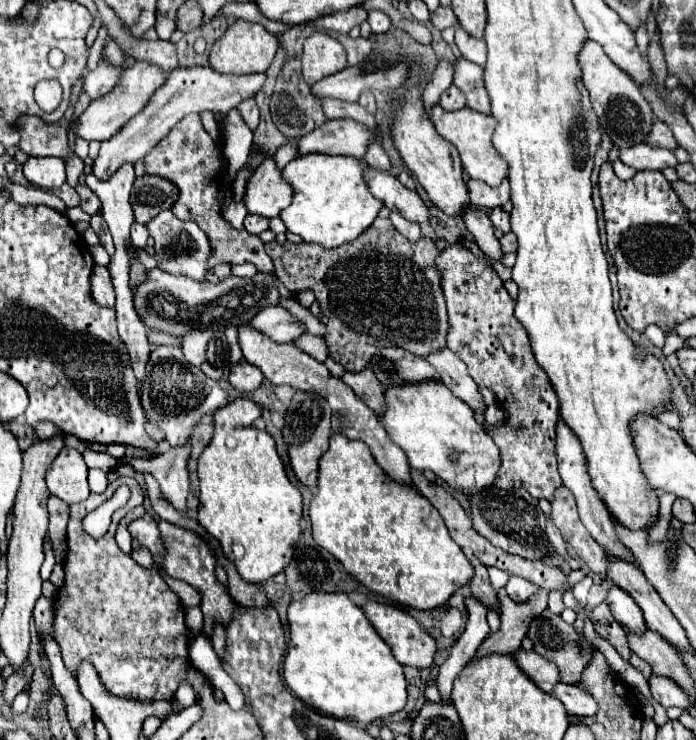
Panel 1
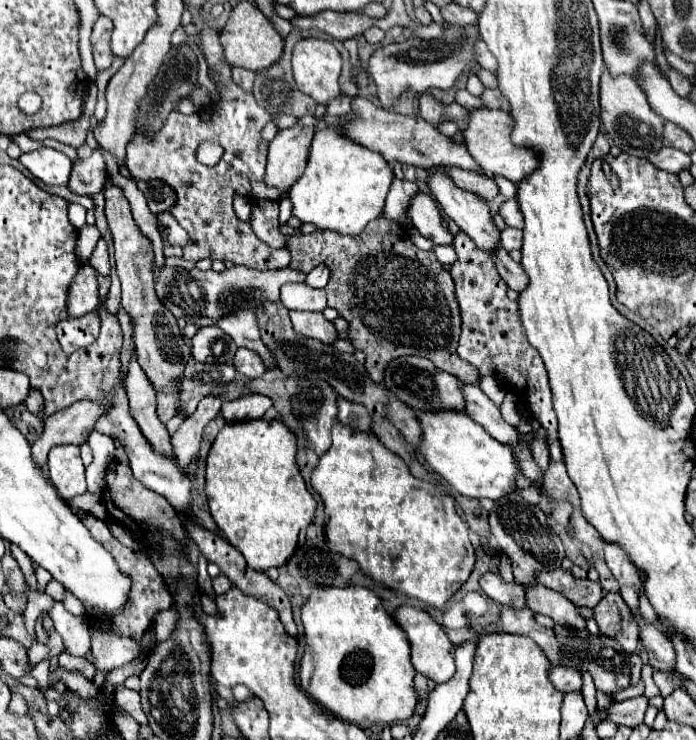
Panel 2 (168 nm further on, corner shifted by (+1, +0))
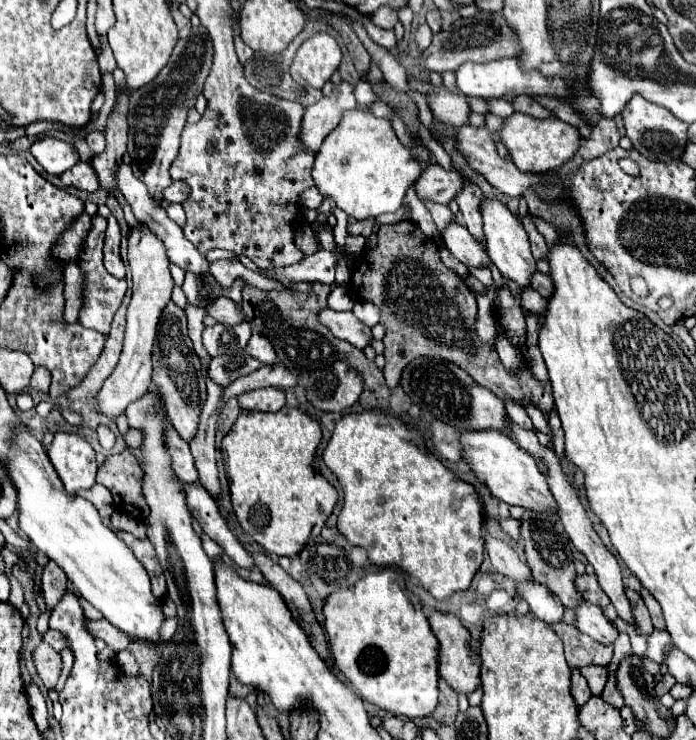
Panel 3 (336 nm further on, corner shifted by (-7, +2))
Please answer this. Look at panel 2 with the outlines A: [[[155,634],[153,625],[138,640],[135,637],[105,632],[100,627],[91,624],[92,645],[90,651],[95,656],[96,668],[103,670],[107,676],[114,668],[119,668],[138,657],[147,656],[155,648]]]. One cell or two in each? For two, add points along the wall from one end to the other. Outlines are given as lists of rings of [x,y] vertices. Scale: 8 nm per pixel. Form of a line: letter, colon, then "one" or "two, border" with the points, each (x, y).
A: one

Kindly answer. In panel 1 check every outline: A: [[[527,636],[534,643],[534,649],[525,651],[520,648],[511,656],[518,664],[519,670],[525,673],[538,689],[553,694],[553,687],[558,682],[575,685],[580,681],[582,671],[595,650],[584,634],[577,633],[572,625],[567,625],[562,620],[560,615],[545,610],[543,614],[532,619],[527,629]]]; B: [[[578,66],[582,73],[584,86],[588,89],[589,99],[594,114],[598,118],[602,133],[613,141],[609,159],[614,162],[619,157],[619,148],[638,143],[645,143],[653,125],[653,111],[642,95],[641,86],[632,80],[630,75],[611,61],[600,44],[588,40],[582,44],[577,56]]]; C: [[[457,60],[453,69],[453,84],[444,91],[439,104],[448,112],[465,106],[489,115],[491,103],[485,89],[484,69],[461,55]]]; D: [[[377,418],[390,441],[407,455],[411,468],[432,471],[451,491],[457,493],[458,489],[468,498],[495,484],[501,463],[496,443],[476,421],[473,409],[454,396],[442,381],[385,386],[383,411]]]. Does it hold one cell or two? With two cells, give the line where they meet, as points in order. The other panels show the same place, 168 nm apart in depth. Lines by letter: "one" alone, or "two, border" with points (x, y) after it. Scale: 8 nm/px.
A: two, border (532, 651), (538, 652), (551, 662), (557, 669), (559, 681)
B: one
C: two, border (452, 84), (462, 93), (465, 106)
D: one

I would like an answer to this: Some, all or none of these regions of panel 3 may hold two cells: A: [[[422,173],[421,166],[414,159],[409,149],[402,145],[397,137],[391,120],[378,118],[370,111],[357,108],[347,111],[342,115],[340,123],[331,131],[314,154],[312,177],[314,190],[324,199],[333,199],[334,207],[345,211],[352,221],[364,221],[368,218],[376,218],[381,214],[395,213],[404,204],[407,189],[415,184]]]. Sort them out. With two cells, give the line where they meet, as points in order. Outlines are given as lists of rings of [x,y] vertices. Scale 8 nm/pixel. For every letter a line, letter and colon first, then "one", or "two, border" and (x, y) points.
A: one

